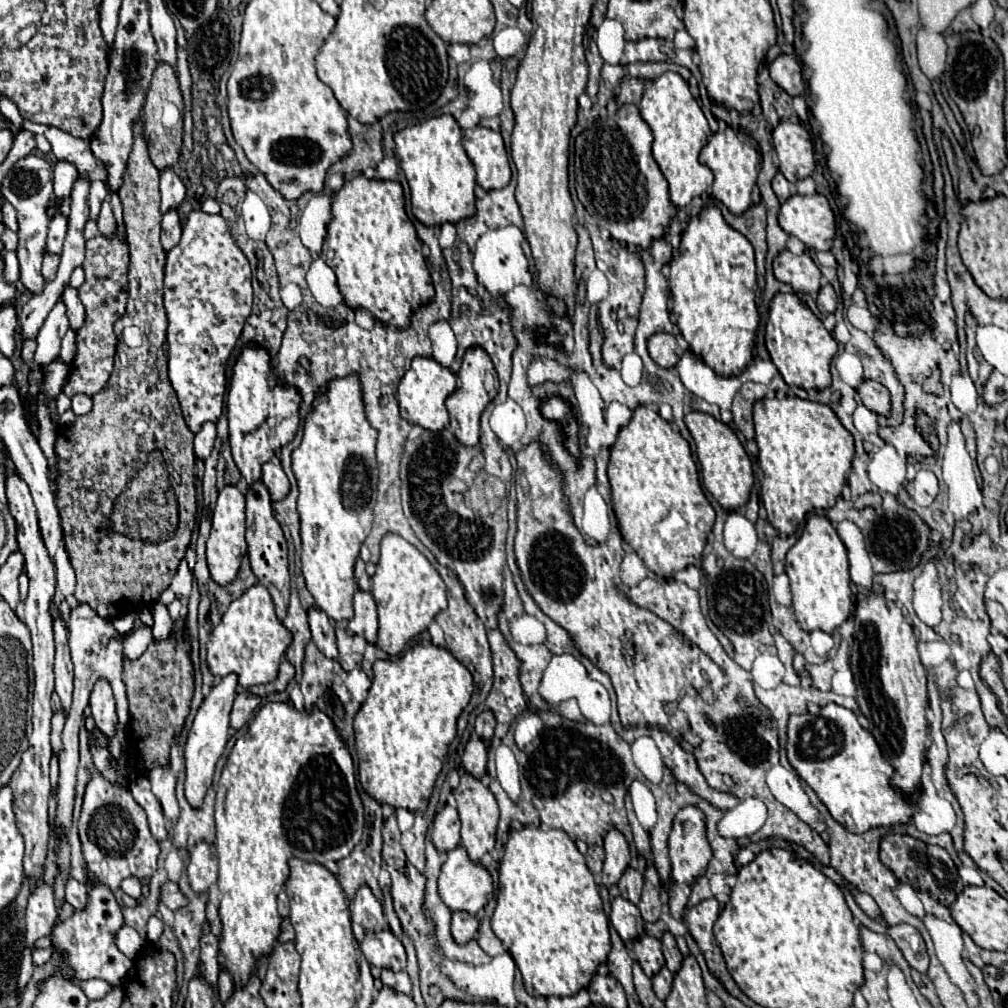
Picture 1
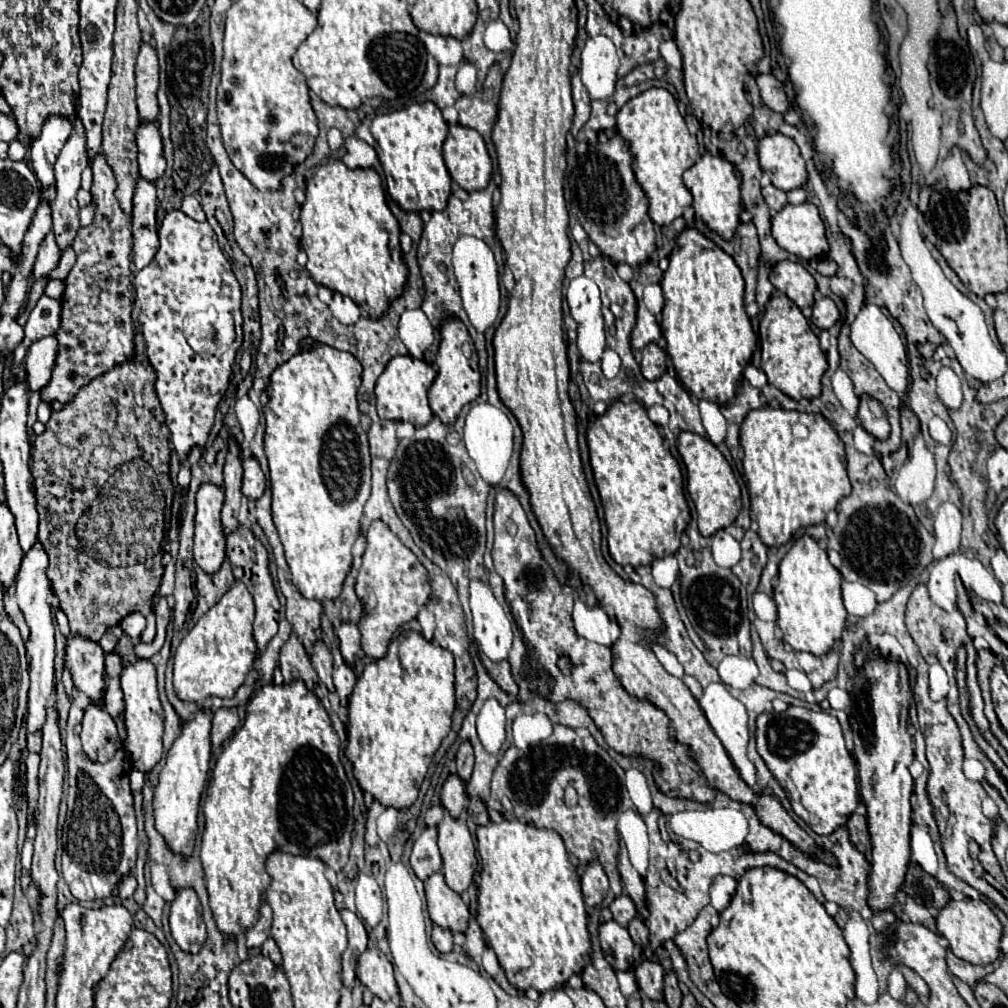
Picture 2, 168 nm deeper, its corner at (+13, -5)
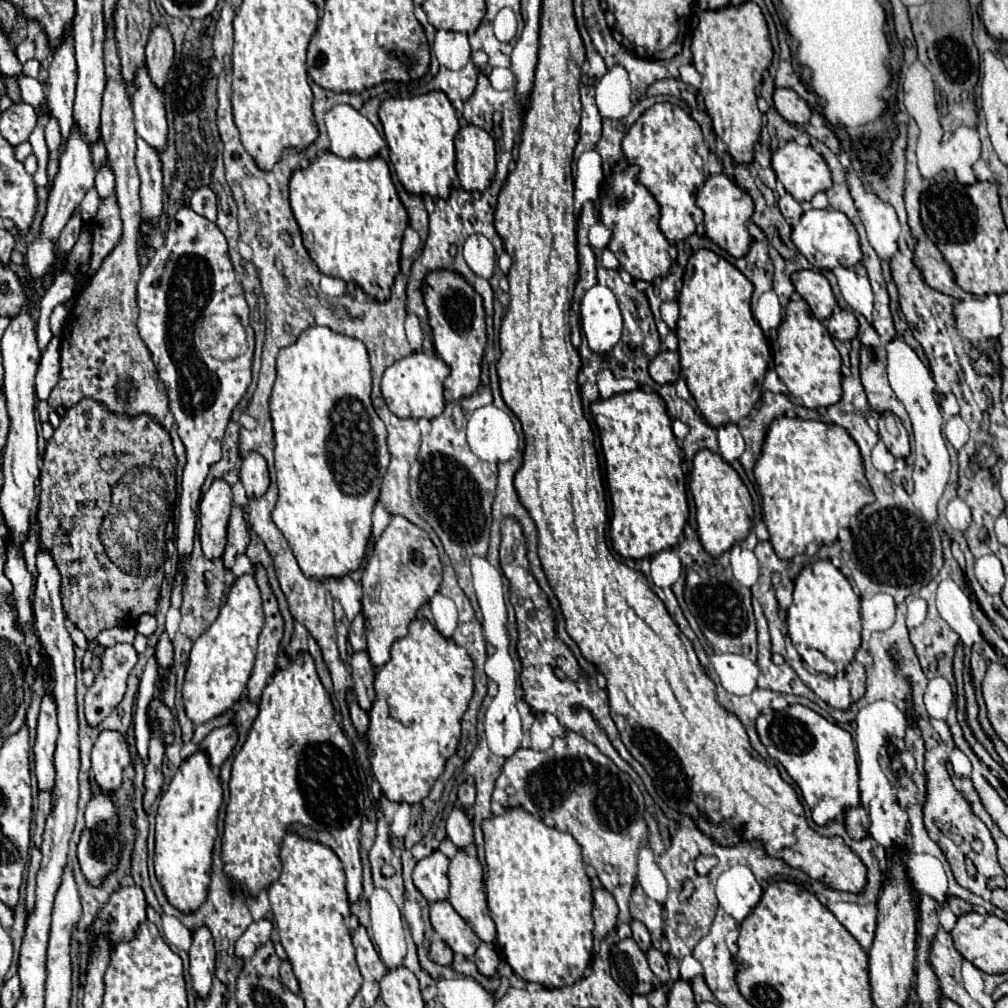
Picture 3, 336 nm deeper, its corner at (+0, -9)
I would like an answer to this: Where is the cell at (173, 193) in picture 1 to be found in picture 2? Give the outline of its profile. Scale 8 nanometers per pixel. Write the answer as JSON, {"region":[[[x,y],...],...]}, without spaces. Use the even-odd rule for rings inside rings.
{"region":[[[158,123],[140,125],[136,143],[138,143],[140,175],[144,179],[150,179],[150,183],[156,183],[166,169],[166,161],[162,155],[162,139],[158,135]]]}

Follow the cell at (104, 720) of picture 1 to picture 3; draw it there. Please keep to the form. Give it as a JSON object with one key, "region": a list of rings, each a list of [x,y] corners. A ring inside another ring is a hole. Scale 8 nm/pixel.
{"region":[[[103,731],[95,741],[91,755],[91,771],[101,791],[117,791],[121,787],[123,769],[131,765],[131,749],[127,739],[117,731]]]}

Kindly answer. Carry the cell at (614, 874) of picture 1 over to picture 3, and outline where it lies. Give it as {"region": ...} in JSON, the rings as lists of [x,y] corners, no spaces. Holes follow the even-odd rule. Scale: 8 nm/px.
{"region":[[[603,887],[593,893],[593,919],[595,919],[595,929],[593,929],[595,939],[603,939],[607,933],[615,929],[617,903],[613,895],[607,893]]]}

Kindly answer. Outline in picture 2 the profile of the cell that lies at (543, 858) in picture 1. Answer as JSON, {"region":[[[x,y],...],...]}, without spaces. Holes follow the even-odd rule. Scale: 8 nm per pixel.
{"region":[[[506,819],[478,829],[478,851],[482,857],[482,873],[476,919],[510,985],[520,993],[526,993],[530,987],[538,993],[560,989],[572,975],[582,973],[584,967],[592,963],[588,913],[580,891],[580,877],[576,867],[568,861],[560,835],[552,829],[538,829],[518,819]]]}

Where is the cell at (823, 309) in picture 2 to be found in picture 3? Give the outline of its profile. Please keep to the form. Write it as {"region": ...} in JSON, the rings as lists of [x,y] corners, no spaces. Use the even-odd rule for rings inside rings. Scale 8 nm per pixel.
{"region":[[[835,309],[827,321],[827,329],[829,329],[831,337],[835,337],[839,341],[851,341],[857,335],[859,323],[853,313],[849,313],[845,309]]]}

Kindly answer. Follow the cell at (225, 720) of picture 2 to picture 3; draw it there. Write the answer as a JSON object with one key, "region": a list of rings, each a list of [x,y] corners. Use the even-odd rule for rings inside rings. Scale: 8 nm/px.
{"region":[[[227,725],[227,727],[221,727],[221,729],[213,729],[199,743],[199,749],[203,753],[207,753],[207,759],[209,759],[211,767],[217,769],[231,755],[235,743],[237,743],[237,729],[233,725]]]}

